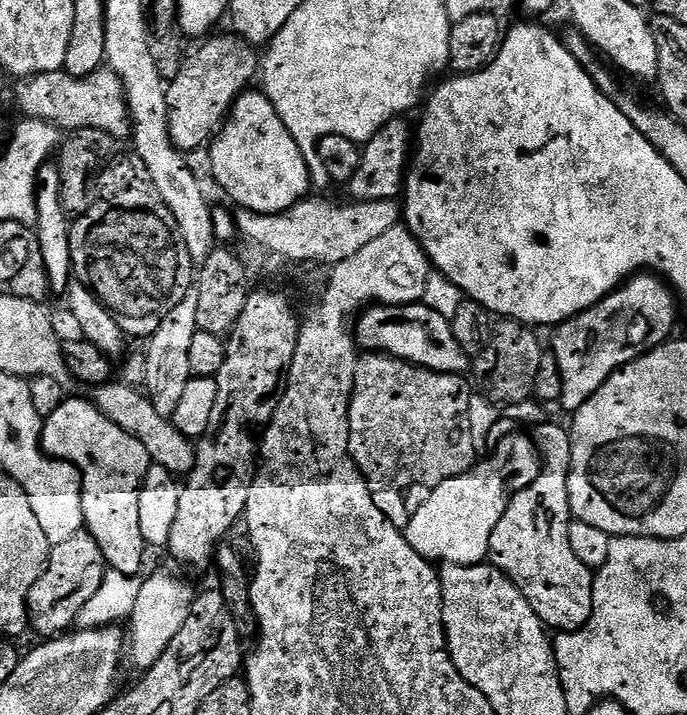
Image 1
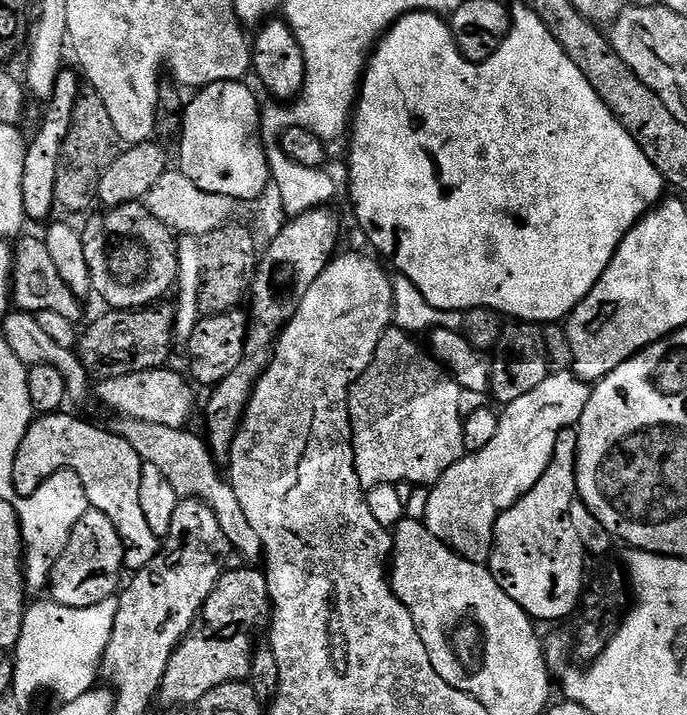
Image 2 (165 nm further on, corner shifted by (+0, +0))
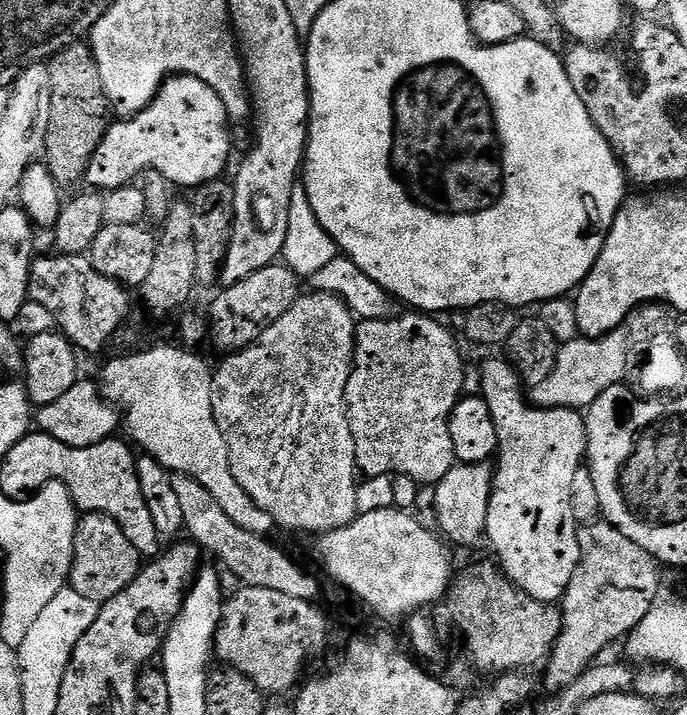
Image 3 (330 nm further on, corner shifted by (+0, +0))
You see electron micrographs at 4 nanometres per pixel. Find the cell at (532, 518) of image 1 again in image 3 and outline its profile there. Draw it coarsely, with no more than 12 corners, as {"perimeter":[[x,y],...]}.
{"perimeter":[[479,365],[497,428],[486,540],[556,604],[580,565],[570,486],[588,425]]}

